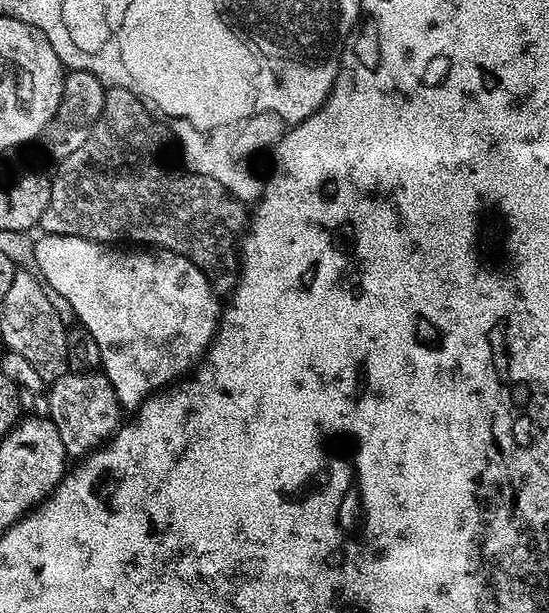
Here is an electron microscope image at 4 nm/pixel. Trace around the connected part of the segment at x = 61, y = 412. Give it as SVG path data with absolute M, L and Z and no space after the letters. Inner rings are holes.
M71 371L52 384L48 397L51 404L48 418L56 430L60 430L60 442L64 442L64 450L70 458L85 458L98 451L118 431L124 420L124 409L116 398L116 390L112 390L112 382L97 371Z

